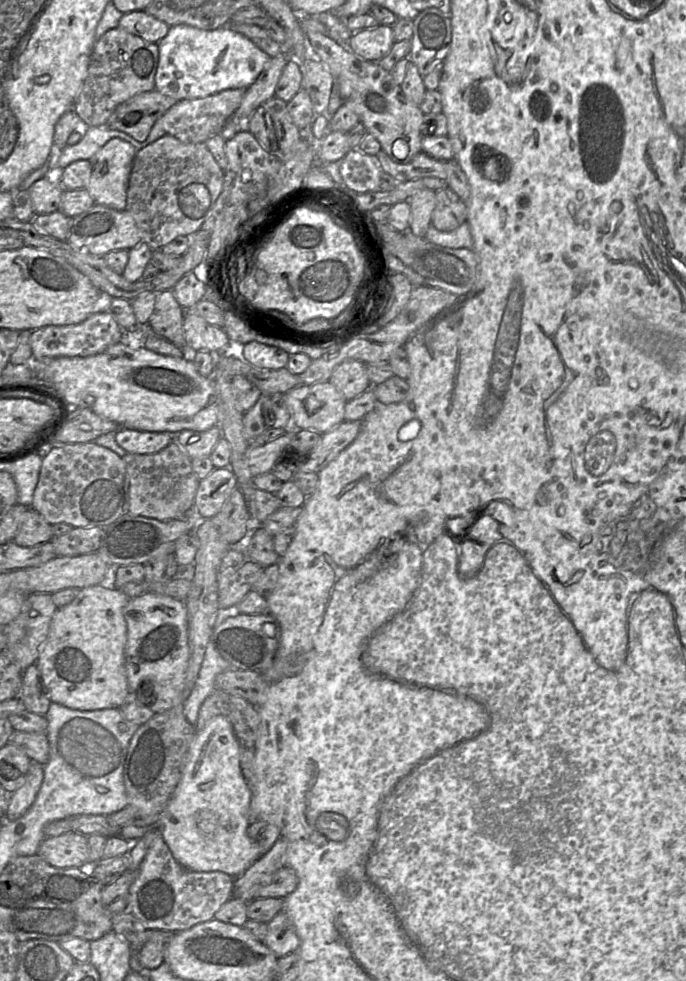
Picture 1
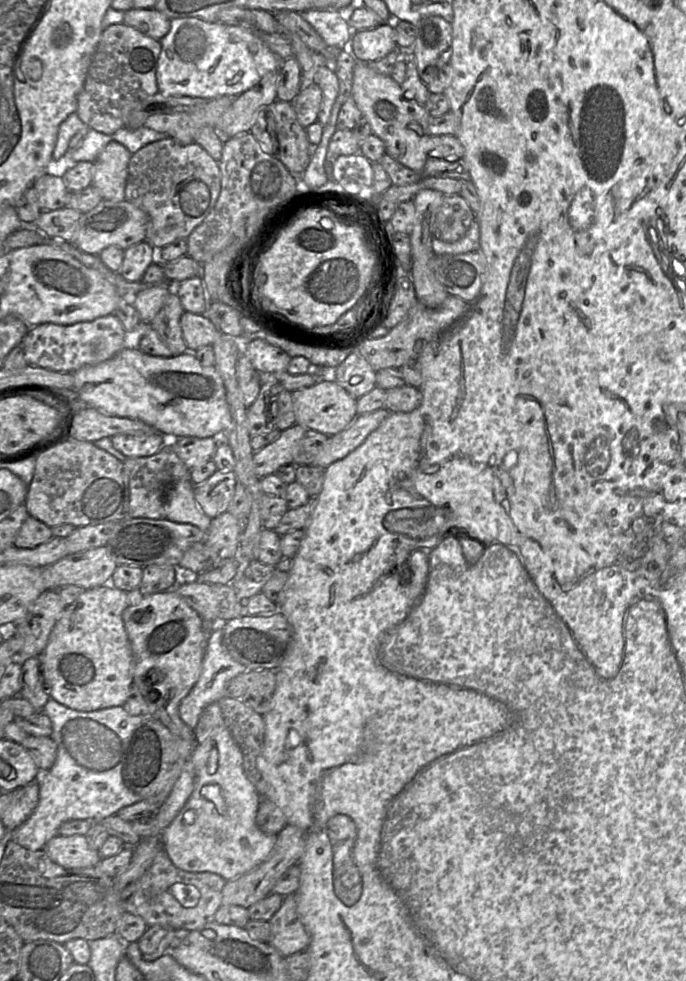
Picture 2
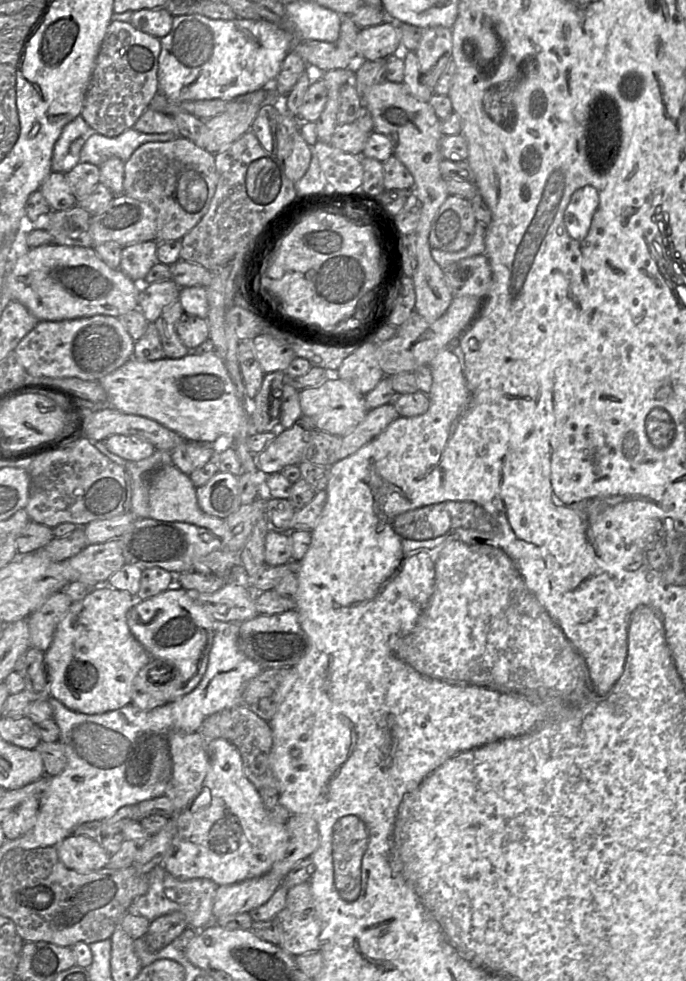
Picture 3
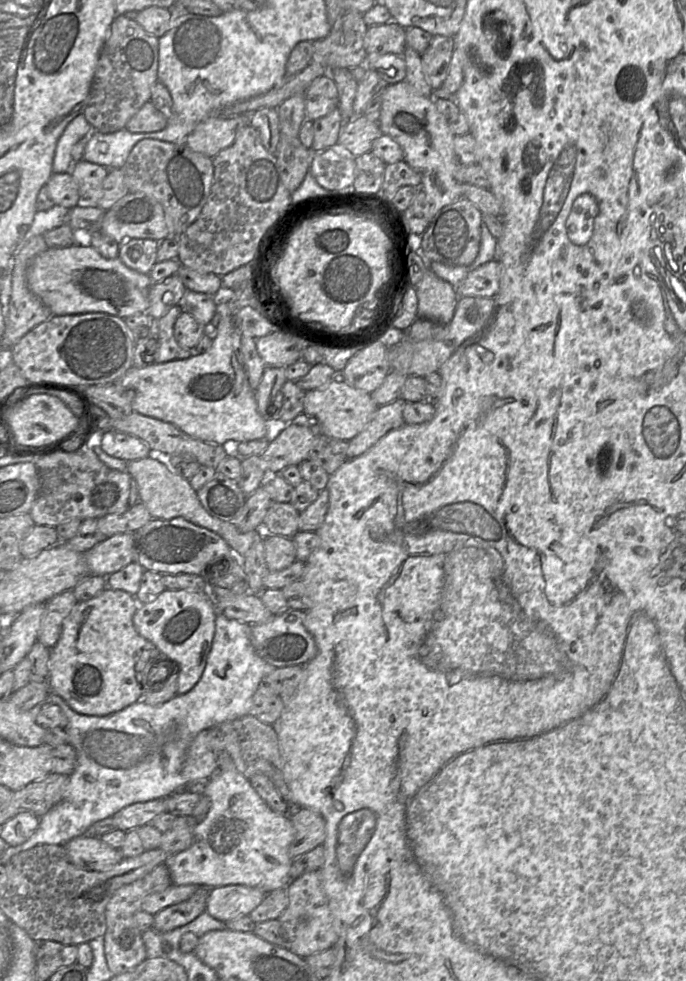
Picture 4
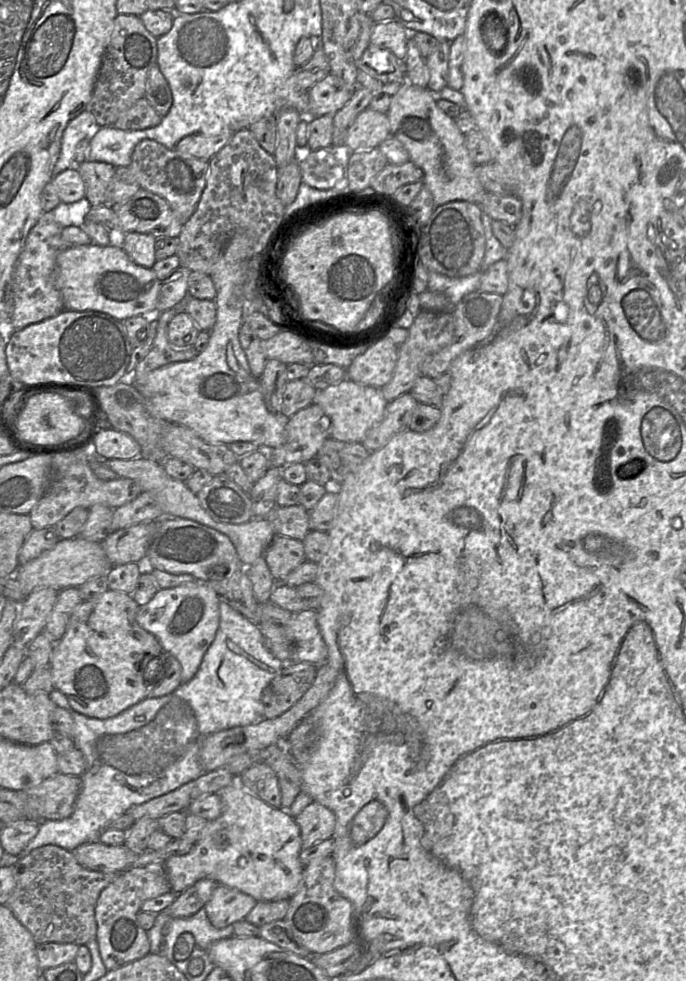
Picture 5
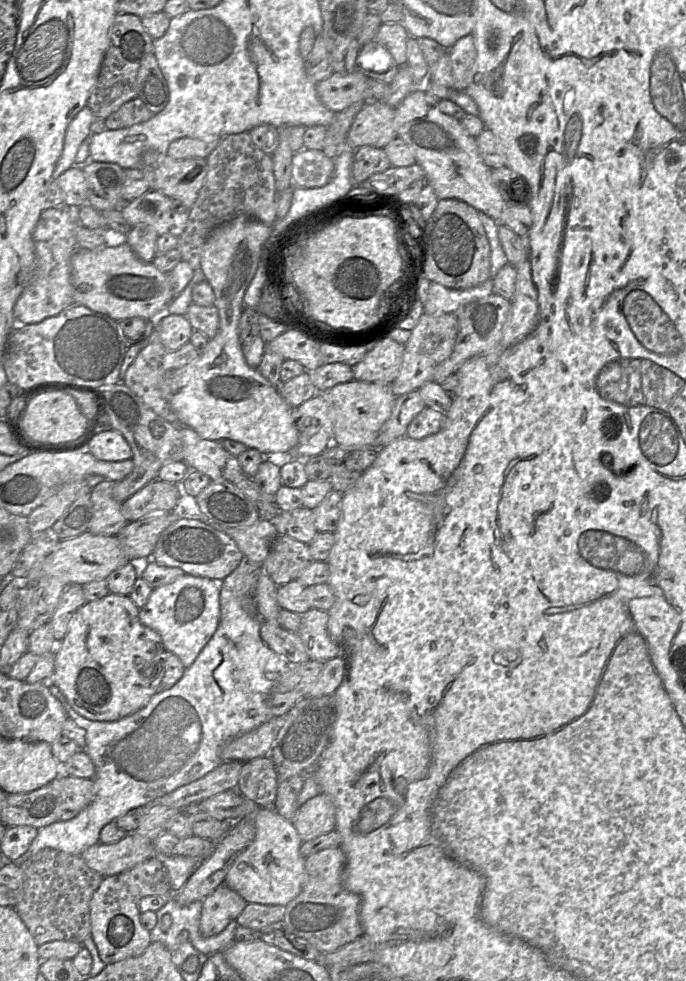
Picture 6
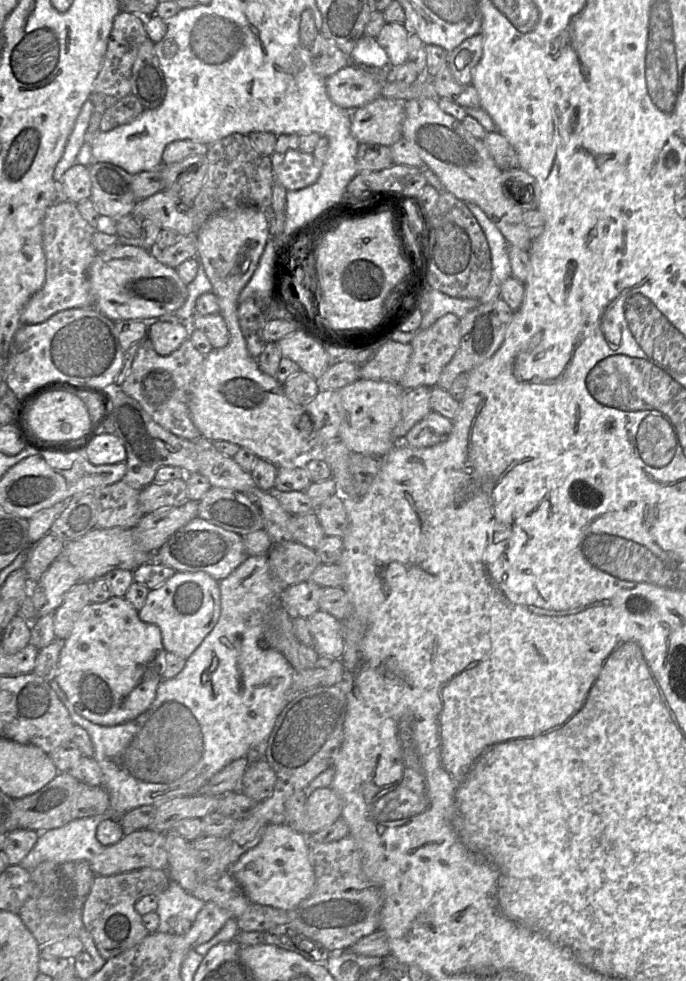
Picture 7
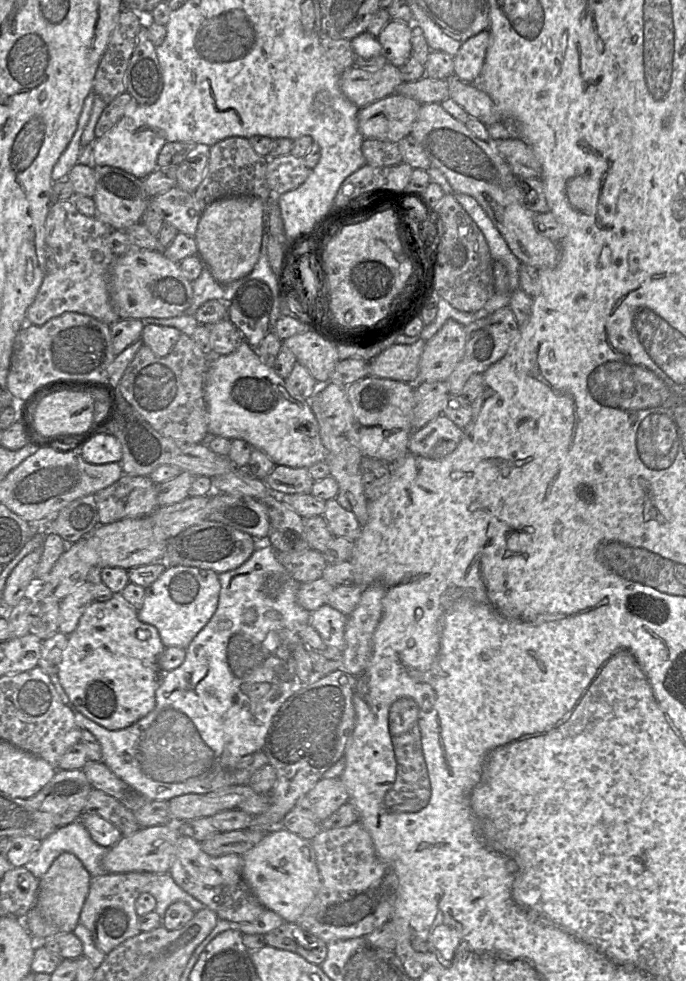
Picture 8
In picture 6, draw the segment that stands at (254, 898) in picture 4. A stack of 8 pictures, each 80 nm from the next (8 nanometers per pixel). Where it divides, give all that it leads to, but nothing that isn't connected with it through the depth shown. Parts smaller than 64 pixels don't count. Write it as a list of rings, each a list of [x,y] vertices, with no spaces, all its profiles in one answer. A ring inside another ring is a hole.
[[[221,884],[212,894],[203,900],[199,932],[202,937],[211,937],[222,932],[228,924],[236,920],[248,903],[236,891]]]

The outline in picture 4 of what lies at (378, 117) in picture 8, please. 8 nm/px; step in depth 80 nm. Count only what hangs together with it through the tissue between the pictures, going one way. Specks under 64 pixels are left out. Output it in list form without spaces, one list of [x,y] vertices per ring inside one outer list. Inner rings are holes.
[[[364,115],[355,116],[342,125],[338,143],[349,150],[354,156],[360,156],[371,150],[372,143],[380,137],[382,131],[377,122],[367,119]]]

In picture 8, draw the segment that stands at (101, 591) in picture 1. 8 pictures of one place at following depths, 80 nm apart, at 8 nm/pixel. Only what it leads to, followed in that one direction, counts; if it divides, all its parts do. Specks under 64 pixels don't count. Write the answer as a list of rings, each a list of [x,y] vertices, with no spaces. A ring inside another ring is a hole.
[[[120,595],[106,602],[92,602],[82,614],[76,629],[68,636],[57,675],[75,708],[108,730],[124,729],[149,714],[156,704],[156,691],[164,676],[163,645],[158,630],[138,619],[137,610]]]

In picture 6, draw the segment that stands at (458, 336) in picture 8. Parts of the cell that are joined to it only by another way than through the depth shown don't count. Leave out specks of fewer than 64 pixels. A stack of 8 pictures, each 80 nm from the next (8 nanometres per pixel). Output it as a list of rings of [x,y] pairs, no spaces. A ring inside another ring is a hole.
[[[423,313],[404,345],[404,354],[399,374],[391,384],[393,394],[398,397],[419,390],[425,383],[433,381],[435,368],[453,351],[458,335],[456,314],[428,315]]]

